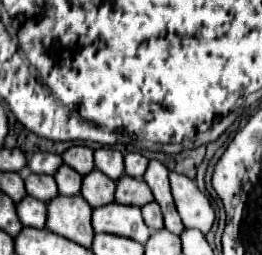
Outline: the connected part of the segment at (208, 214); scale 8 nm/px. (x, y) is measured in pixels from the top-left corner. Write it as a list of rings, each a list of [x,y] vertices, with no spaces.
[[[170,173],[170,185],[182,223],[188,229],[200,229],[206,235],[216,219],[210,199],[186,175]]]

